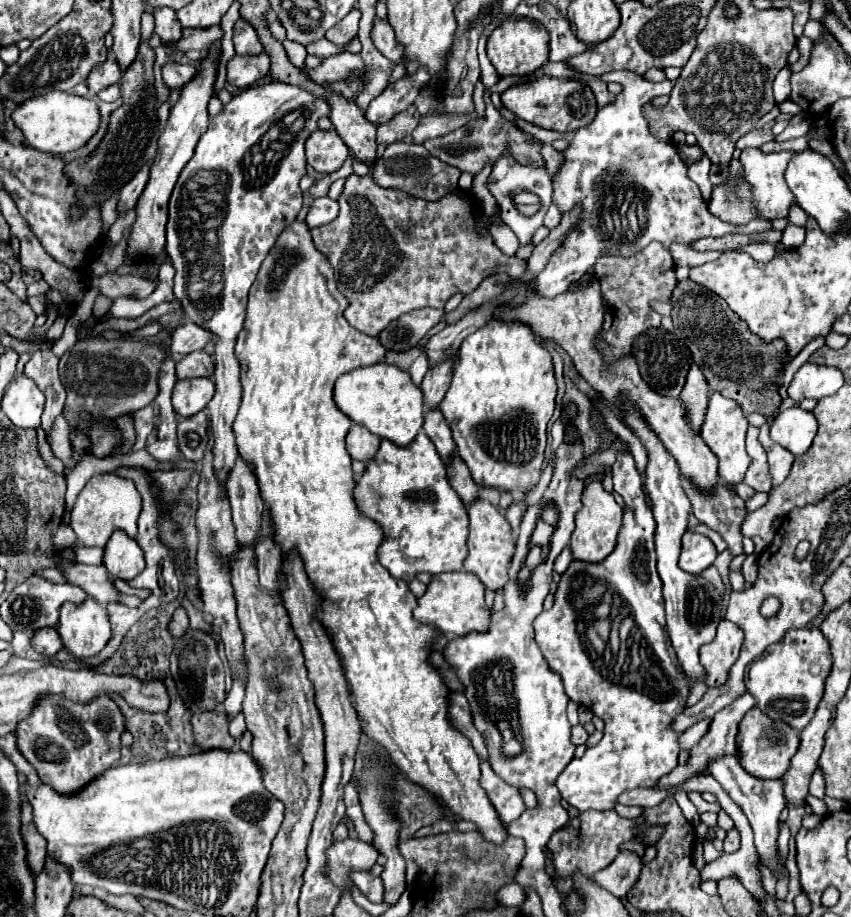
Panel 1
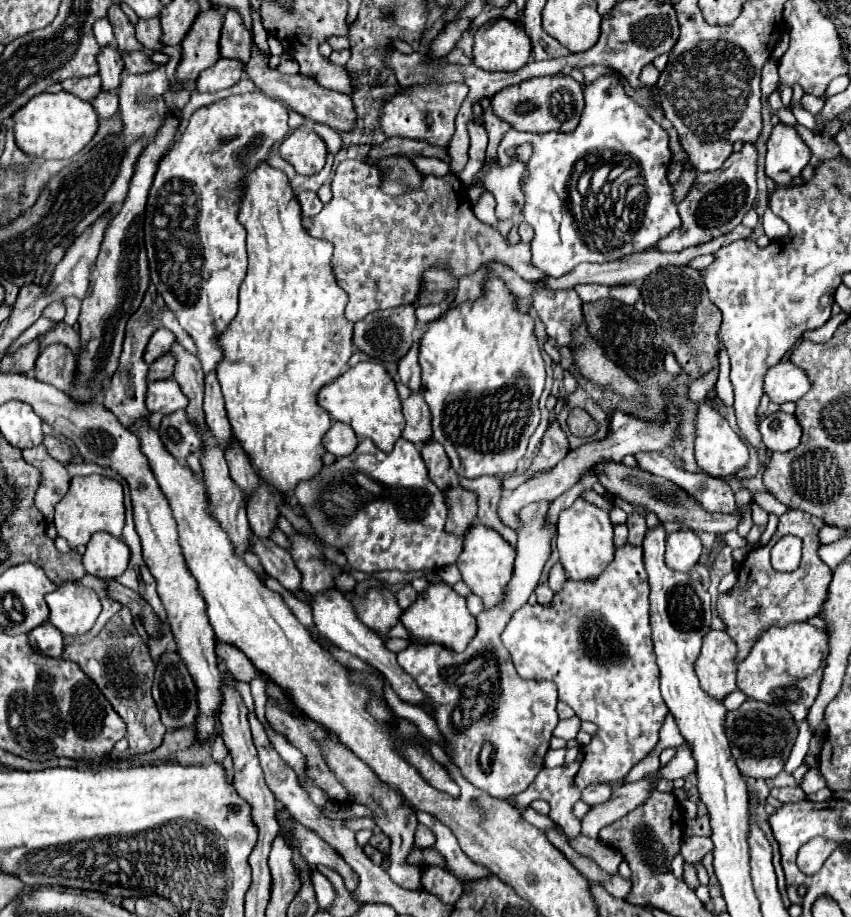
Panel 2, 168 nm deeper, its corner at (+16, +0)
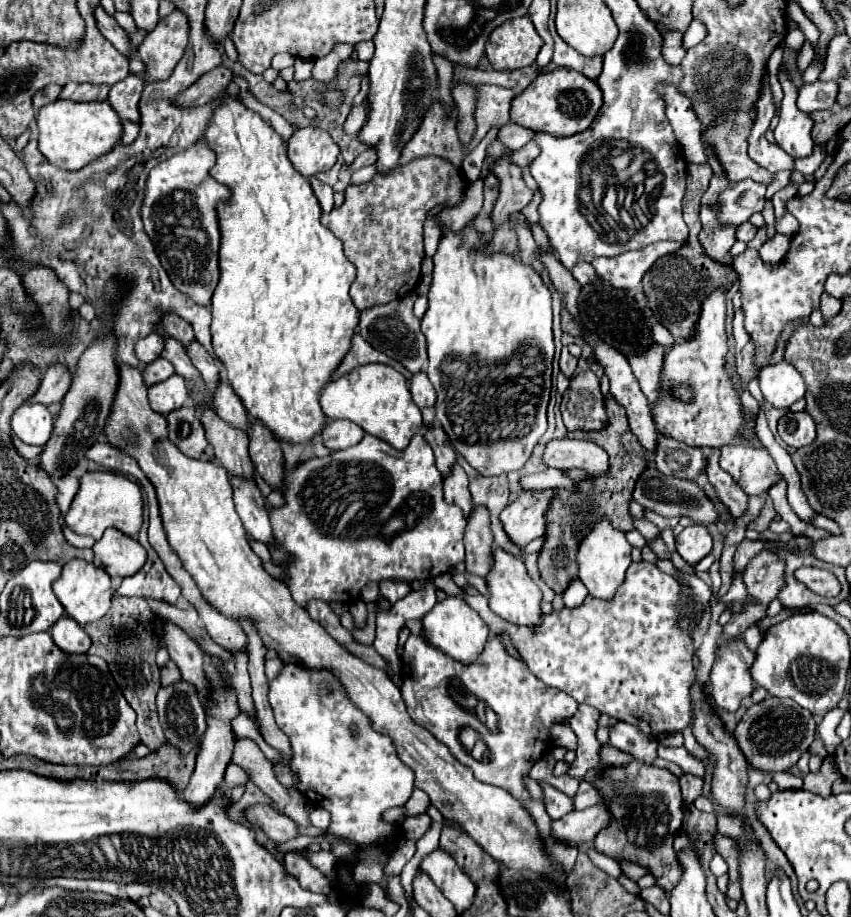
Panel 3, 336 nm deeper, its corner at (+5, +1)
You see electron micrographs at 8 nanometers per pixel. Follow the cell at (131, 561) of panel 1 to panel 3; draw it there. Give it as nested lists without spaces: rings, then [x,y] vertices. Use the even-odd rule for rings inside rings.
[[[107,529],[93,551],[97,567],[103,567],[111,577],[131,577],[147,559],[145,549],[119,529]]]

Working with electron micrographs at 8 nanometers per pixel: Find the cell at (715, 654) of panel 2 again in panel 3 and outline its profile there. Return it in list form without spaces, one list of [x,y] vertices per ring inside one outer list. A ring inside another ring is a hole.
[[[743,639],[729,643],[723,651],[717,651],[717,659],[711,669],[711,693],[719,709],[735,713],[741,701],[753,693],[753,677],[749,673],[755,653],[751,653]]]

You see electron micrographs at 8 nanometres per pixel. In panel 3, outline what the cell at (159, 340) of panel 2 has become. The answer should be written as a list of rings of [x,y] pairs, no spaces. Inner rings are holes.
[[[151,333],[145,339],[139,339],[135,343],[135,357],[143,365],[149,365],[151,361],[155,361],[161,355],[161,351],[163,351],[163,339],[155,333]]]

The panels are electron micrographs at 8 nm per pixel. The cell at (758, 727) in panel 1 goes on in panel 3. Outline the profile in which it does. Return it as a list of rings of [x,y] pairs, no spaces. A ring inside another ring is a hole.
[[[767,697],[763,703],[751,705],[745,711],[745,715],[741,717],[741,721],[733,731],[733,737],[751,765],[767,771],[787,771],[799,761],[799,757],[813,743],[815,719],[809,715],[807,709],[799,707],[793,699]]]

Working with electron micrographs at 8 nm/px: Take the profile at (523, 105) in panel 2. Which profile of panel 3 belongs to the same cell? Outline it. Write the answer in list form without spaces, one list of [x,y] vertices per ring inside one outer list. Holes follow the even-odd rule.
[[[557,67],[549,73],[541,73],[523,93],[519,93],[511,103],[511,119],[535,133],[551,133],[555,137],[569,137],[585,131],[597,111],[601,109],[603,97],[595,81],[587,79],[579,71]]]

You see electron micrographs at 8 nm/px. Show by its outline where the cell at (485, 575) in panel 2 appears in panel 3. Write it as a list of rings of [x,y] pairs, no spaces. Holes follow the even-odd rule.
[[[497,549],[493,553],[493,569],[491,569],[491,575],[487,577],[487,585],[491,591],[489,607],[503,621],[513,625],[527,625],[527,627],[541,625],[541,591],[527,575],[527,569],[521,559],[517,559],[515,555],[509,555],[507,551]]]

